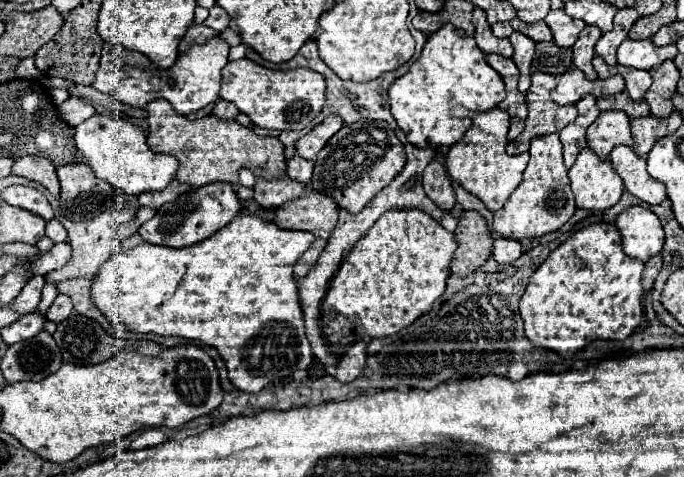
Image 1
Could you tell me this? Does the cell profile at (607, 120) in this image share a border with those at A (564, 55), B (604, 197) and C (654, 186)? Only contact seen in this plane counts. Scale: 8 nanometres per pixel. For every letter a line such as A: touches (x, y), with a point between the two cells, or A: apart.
A: apart
B: touches (597, 154)
C: touches (615, 146)

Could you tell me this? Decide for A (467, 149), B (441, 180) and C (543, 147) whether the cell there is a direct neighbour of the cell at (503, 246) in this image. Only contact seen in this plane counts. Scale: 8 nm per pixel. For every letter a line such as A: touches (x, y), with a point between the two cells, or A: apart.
A: apart
B: apart
C: touches (507, 237)

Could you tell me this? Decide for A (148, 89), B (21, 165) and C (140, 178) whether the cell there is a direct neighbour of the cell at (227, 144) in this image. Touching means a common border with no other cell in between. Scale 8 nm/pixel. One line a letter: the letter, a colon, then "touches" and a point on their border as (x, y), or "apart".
A: touches (167, 101)
B: apart
C: touches (162, 154)

